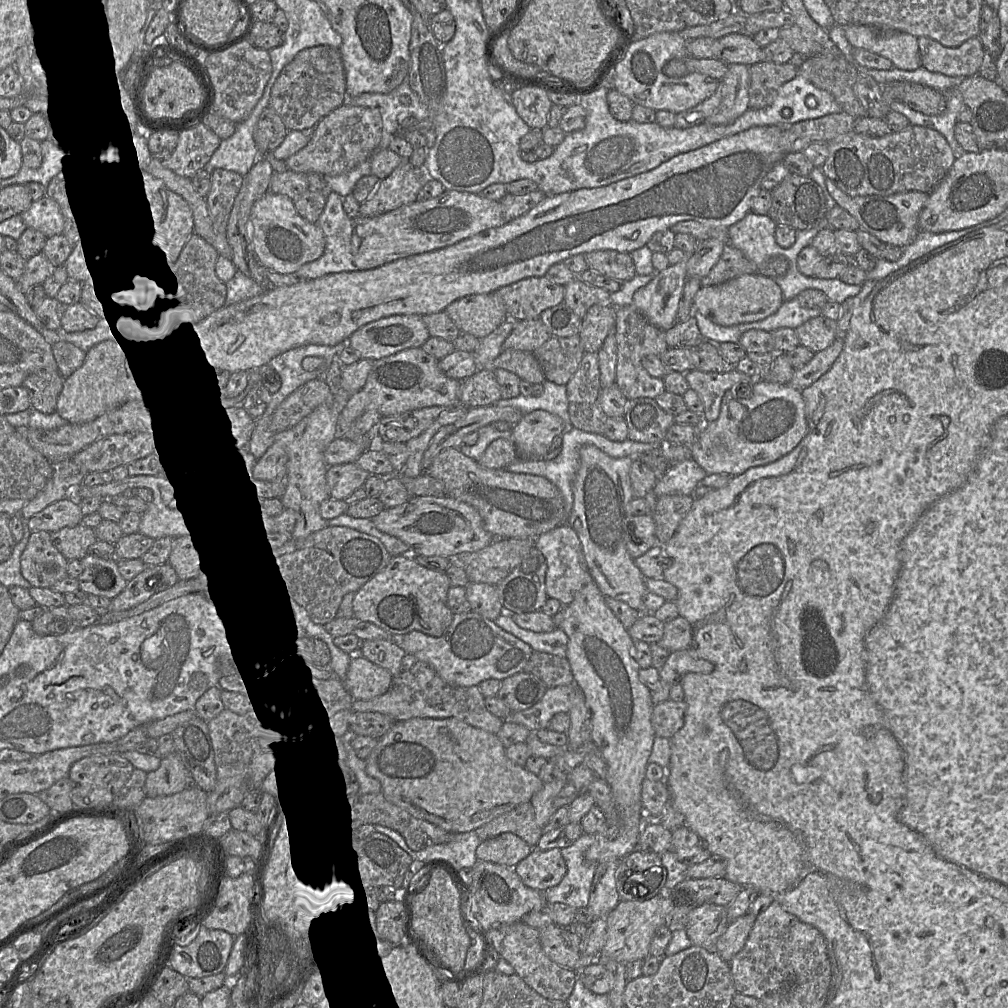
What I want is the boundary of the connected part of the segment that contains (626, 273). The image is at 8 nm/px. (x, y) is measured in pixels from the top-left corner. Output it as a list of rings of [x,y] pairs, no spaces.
[[[599,250],[582,254],[586,257],[588,268],[613,280],[625,282],[637,273],[629,253],[614,250]]]

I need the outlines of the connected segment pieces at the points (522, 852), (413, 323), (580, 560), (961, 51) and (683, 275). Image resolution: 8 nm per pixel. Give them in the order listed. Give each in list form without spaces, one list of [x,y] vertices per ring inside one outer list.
[[[503,833],[482,841],[476,849],[476,857],[479,861],[514,869],[532,850],[531,846],[515,834]]]
[[[399,314],[367,323],[346,341],[360,359],[378,359],[408,348],[421,347],[430,337],[421,315]]]
[[[563,523],[555,529],[537,536],[534,539],[534,547],[546,559],[546,593],[549,598],[559,600],[563,606],[568,606],[579,590],[594,581],[587,568],[579,537],[568,523]]]
[[[929,37],[917,38],[921,66],[930,72],[951,77],[979,75],[985,49],[978,37],[972,37],[958,47],[946,47]]]
[[[690,253],[684,259],[658,272],[633,296],[633,307],[641,312],[654,326],[665,332],[676,323],[679,304],[683,299],[683,289],[687,280],[686,265]]]

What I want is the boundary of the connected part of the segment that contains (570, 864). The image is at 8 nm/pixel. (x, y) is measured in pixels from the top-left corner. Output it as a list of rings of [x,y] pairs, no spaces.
[[[582,834],[571,846],[561,849],[567,872],[558,885],[542,892],[547,904],[563,903],[574,909],[587,908],[596,865],[586,861],[585,852],[595,839],[595,835]]]

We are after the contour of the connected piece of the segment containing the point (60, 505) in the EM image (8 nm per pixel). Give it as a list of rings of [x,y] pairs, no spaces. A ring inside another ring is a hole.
[[[69,498],[54,502],[28,520],[29,530],[55,532],[67,526],[76,526],[85,516],[79,499]]]

